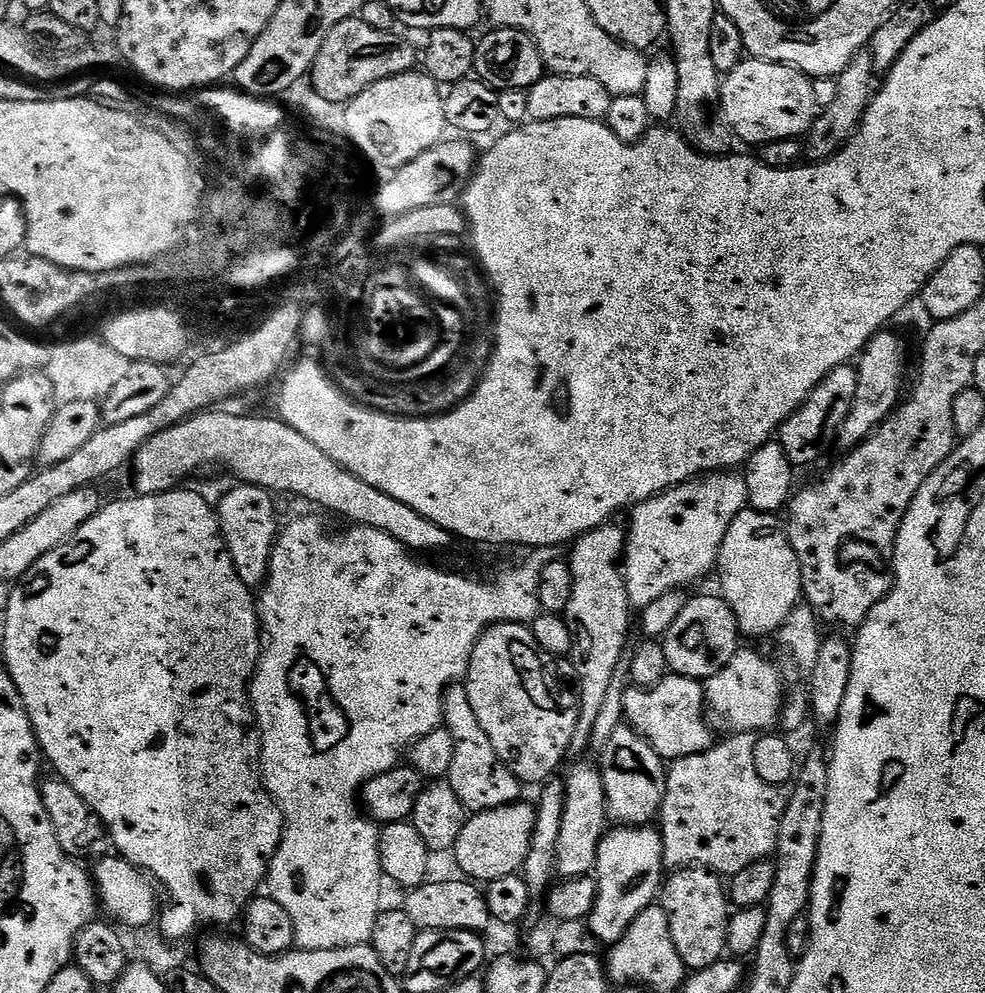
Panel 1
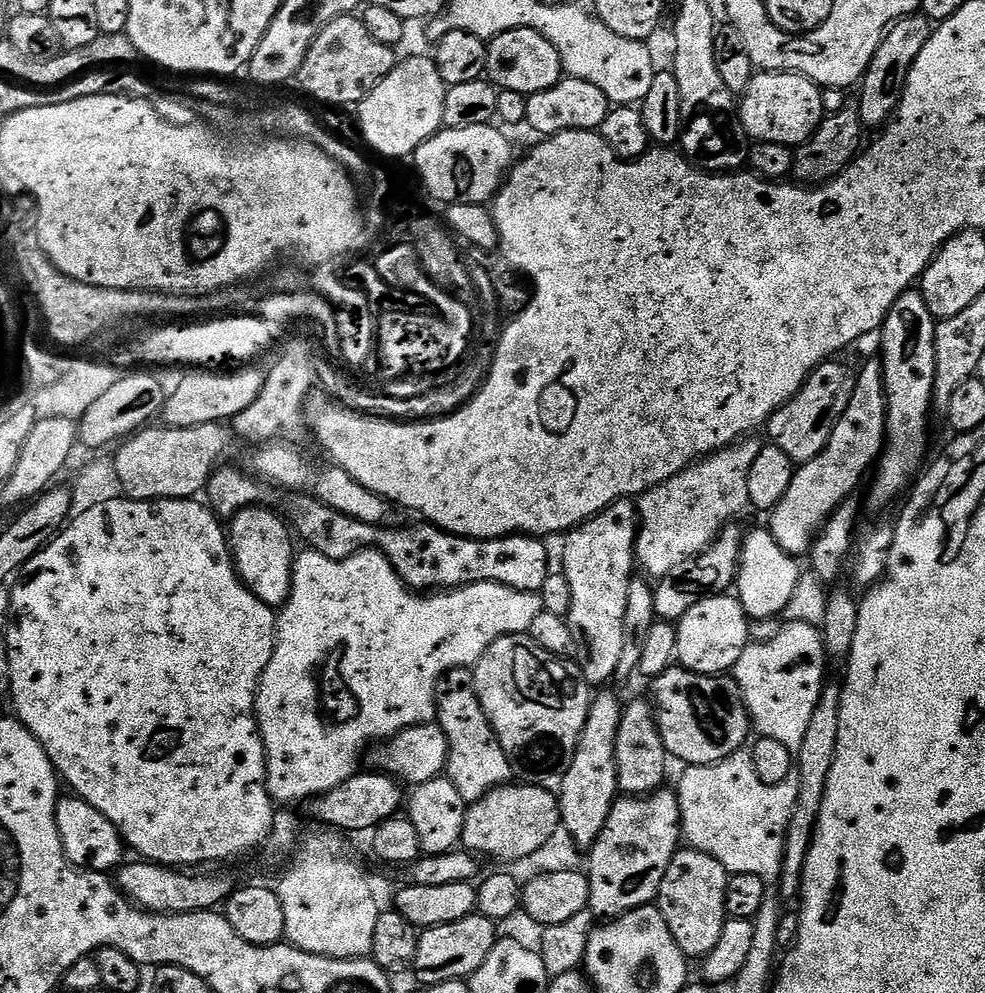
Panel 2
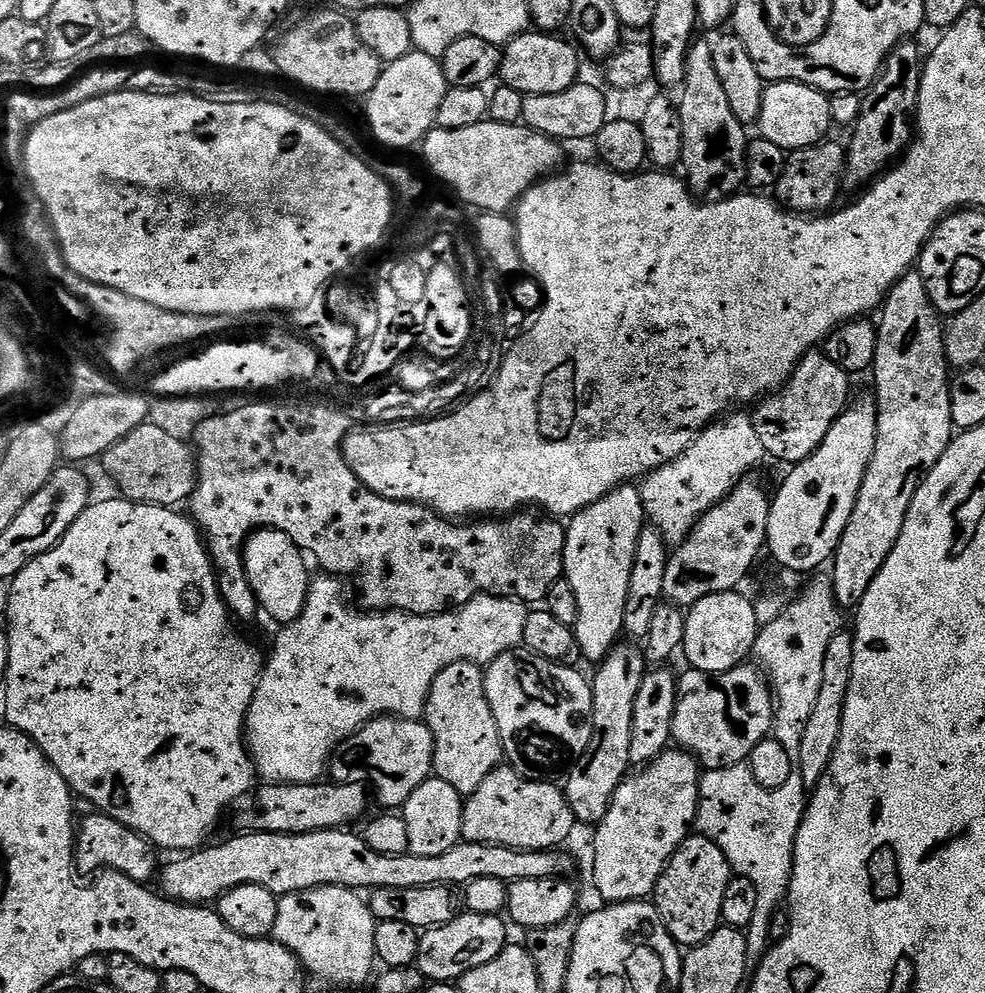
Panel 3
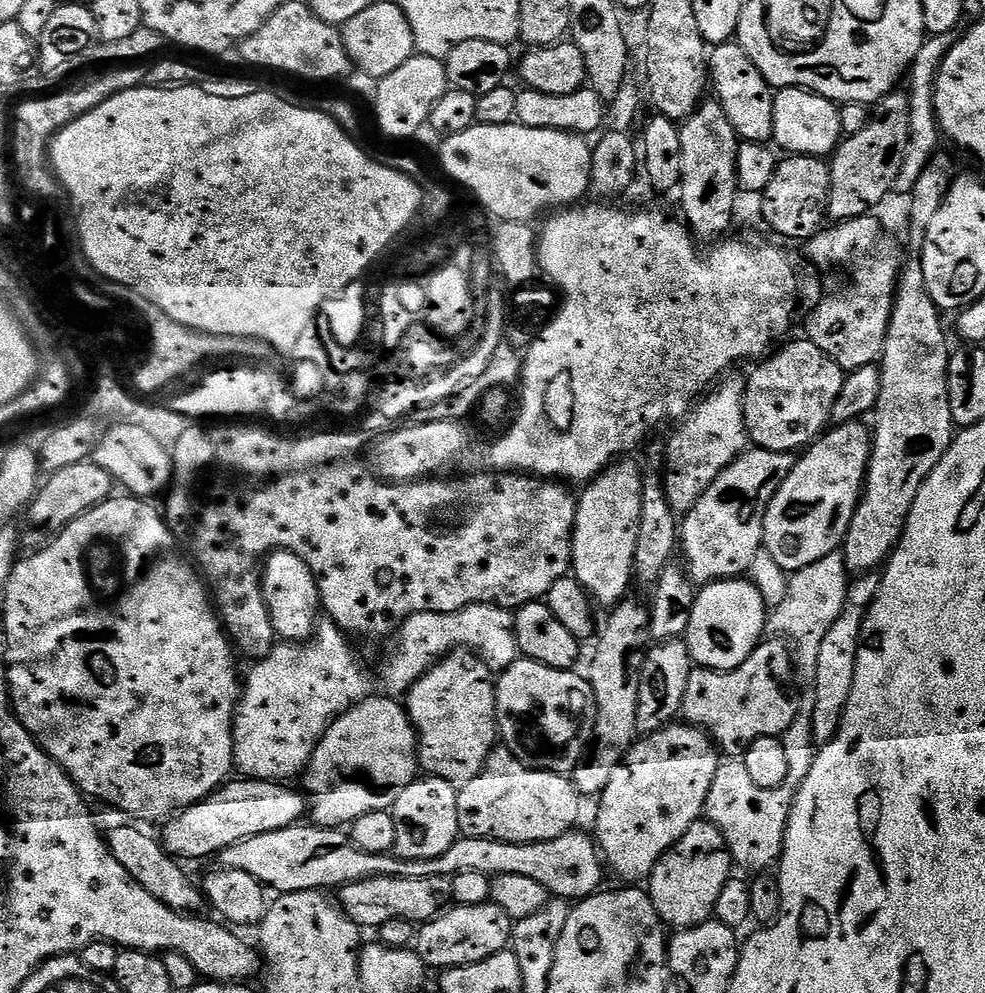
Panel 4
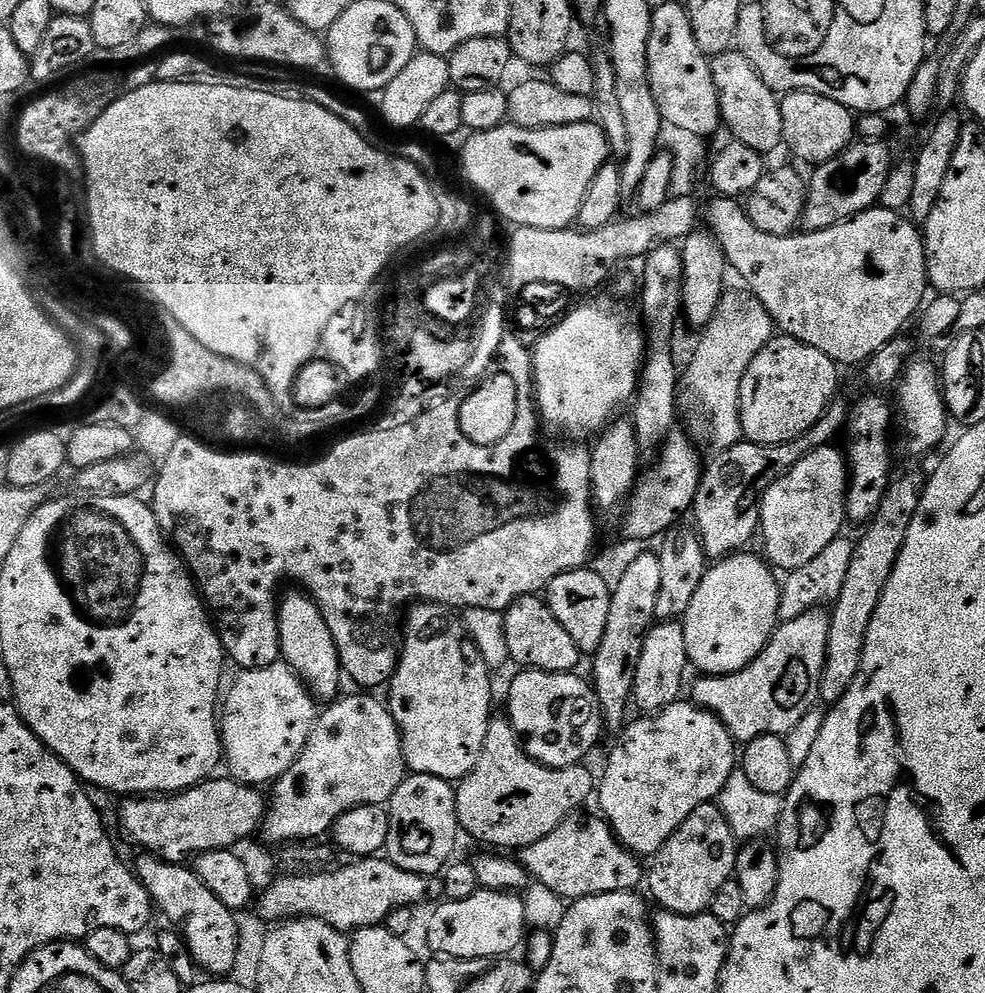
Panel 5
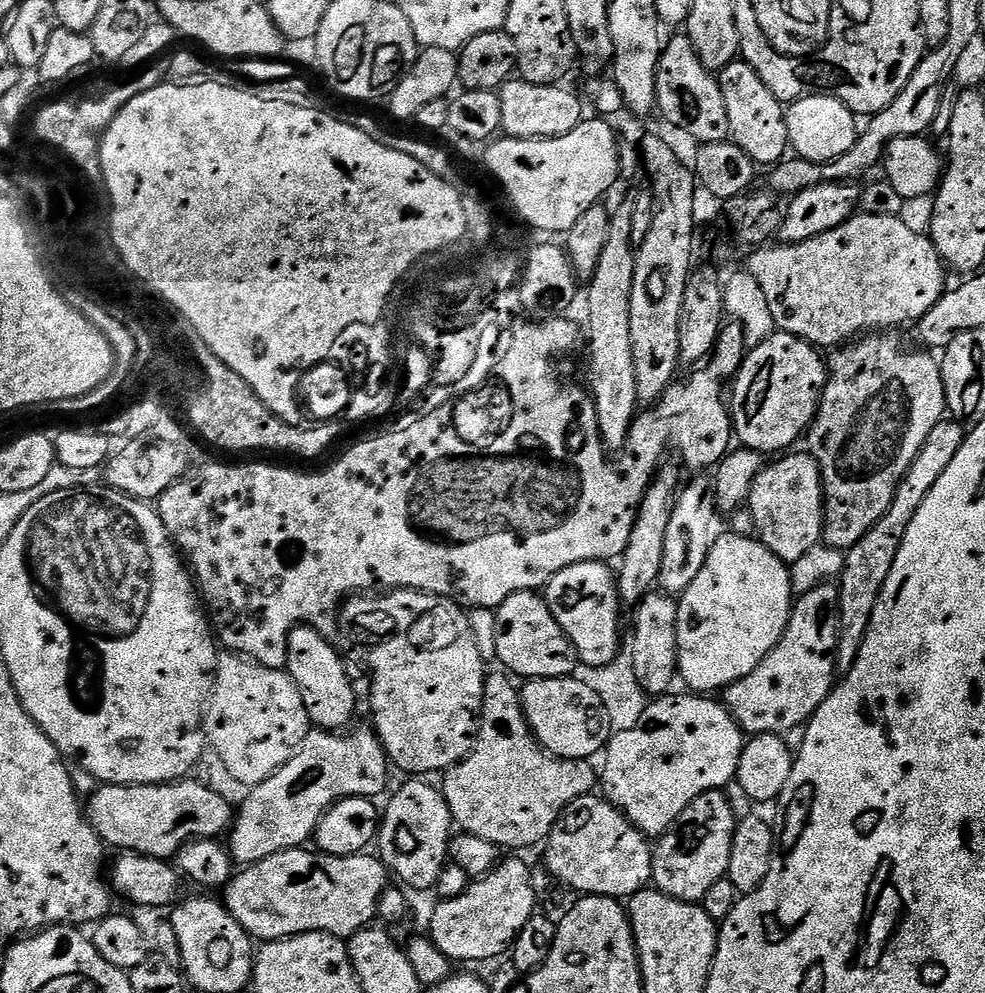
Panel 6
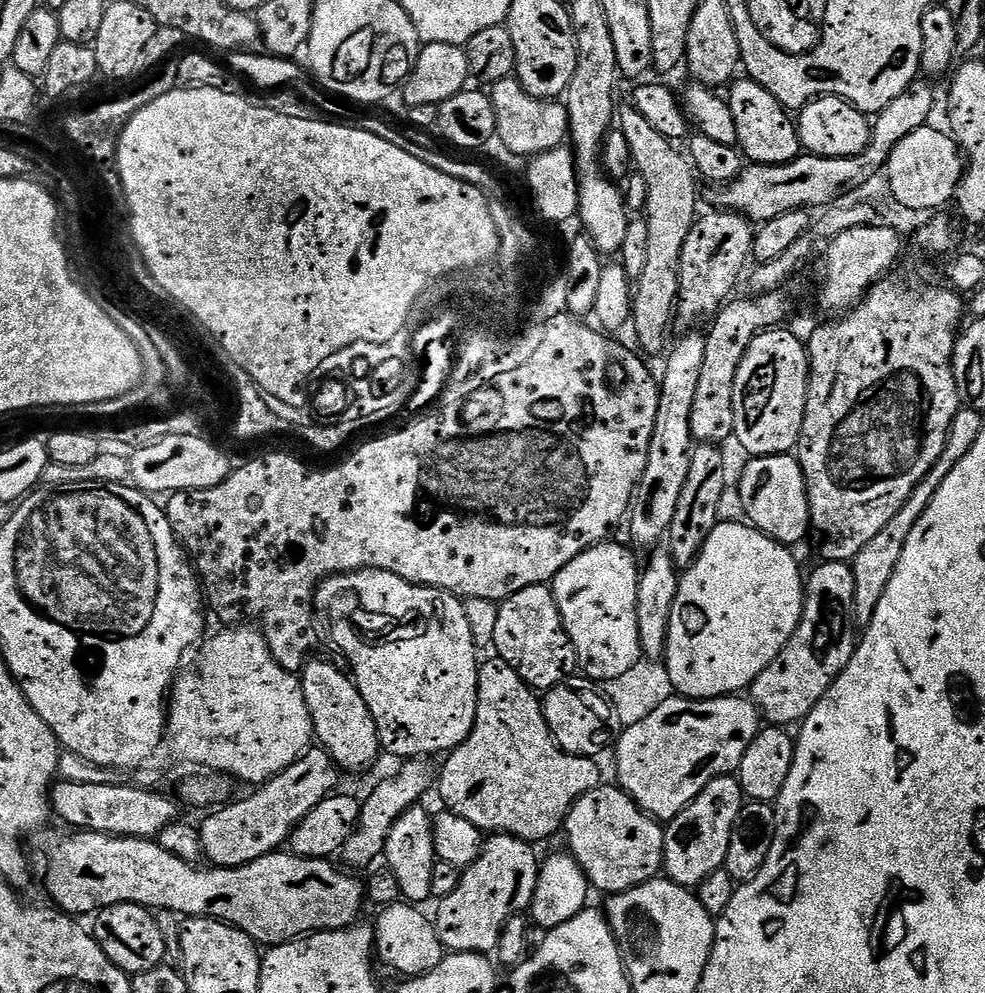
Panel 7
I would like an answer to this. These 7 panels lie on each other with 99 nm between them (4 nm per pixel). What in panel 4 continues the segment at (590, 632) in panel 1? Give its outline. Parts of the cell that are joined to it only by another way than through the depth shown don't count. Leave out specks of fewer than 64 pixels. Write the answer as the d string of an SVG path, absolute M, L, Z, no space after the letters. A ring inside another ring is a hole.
M621 458L608 465L593 480L583 485L576 502L576 521L572 531L571 575L588 592L589 600L611 610L629 595L628 587L634 584L634 550L638 542L638 522L642 522L642 494L644 478L641 465L632 458Z

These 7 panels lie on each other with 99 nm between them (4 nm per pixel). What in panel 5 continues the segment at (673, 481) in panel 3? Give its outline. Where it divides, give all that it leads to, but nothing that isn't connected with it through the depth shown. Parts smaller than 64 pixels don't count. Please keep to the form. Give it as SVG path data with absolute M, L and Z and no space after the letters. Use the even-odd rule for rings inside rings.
M747 290L725 291L718 310L708 327L699 333L700 341L692 352L688 369L682 372L682 400L689 404L687 431L701 449L727 452L744 440L740 395L742 378L750 370L750 362L777 335L772 315Z

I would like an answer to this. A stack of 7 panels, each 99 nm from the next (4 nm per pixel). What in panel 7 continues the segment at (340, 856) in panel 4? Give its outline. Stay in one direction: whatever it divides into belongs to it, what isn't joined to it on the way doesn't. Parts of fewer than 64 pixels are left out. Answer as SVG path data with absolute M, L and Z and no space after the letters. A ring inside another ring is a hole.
M608 782L590 790L578 802L564 820L562 836L568 839L567 851L582 866L589 885L603 894L625 892L634 886L655 880L661 875L664 866L664 828L661 821L655 820L637 806L632 797L619 786L611 788Z

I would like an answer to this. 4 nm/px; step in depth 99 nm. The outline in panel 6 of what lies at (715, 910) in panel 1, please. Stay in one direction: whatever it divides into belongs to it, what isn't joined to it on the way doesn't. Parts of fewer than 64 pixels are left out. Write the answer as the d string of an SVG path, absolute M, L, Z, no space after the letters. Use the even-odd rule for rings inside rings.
M723 791L707 792L694 798L672 827L655 841L651 883L667 896L688 904L703 901L706 890L728 875L737 823L737 809Z

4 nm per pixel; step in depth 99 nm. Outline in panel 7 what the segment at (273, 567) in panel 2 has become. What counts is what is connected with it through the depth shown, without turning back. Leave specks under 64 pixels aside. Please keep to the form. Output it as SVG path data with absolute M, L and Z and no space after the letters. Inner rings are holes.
M309 659L299 673L300 685L319 747L328 753L339 769L364 772L374 767L376 759L382 756L380 739L374 718L362 699L356 681L341 668L335 668L328 660Z

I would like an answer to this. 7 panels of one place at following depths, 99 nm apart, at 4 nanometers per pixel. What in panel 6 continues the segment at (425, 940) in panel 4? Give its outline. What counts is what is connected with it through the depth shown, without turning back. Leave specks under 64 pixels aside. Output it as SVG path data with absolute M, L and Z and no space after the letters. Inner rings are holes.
M501 859L485 876L473 879L458 898L440 900L432 912L430 939L449 960L492 960L512 948L519 932L537 911L532 868L524 860Z

